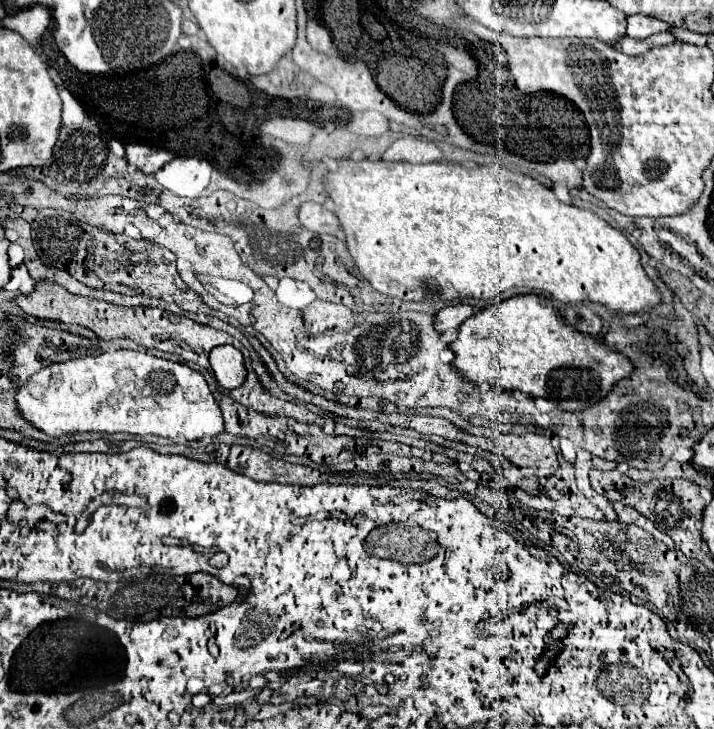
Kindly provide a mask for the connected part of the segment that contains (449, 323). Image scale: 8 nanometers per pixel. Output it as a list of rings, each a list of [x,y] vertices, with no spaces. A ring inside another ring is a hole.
[[[453,305],[453,307],[445,307],[435,315],[435,331],[443,333],[449,329],[457,329],[467,317],[471,317],[473,309],[471,305]]]

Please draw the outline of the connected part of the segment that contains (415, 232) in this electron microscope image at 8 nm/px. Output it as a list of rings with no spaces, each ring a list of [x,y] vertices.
[[[347,159],[339,165],[337,171],[329,171],[325,175],[325,187],[335,203],[335,213],[341,221],[341,227],[345,231],[347,249],[357,265],[357,269],[363,273],[363,277],[371,283],[373,289],[379,293],[399,297],[403,301],[451,301],[451,299],[493,299],[501,291],[507,291],[511,287],[529,287],[535,291],[547,291],[561,303],[599,303],[615,313],[641,313],[647,309],[653,309],[661,305],[661,295],[653,283],[653,279],[647,277],[645,269],[639,263],[639,251],[631,245],[631,241],[619,231],[613,229],[607,221],[597,217],[595,213],[587,209],[579,209],[573,205],[561,203],[549,187],[539,183],[533,177],[527,177],[523,173],[515,173],[503,165],[483,165],[479,169],[467,169],[463,165],[455,163],[407,163],[407,161],[353,161]]]

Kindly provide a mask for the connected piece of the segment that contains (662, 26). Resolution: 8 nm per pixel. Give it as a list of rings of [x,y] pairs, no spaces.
[[[631,15],[627,19],[627,35],[633,39],[647,39],[655,33],[669,33],[673,25],[667,25],[665,21],[657,17],[647,17],[647,15]]]

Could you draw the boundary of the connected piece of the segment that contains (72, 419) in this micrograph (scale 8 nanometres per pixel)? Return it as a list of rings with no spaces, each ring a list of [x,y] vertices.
[[[131,349],[47,365],[17,389],[15,405],[25,421],[51,437],[99,431],[201,439],[223,433],[219,405],[199,371]]]

